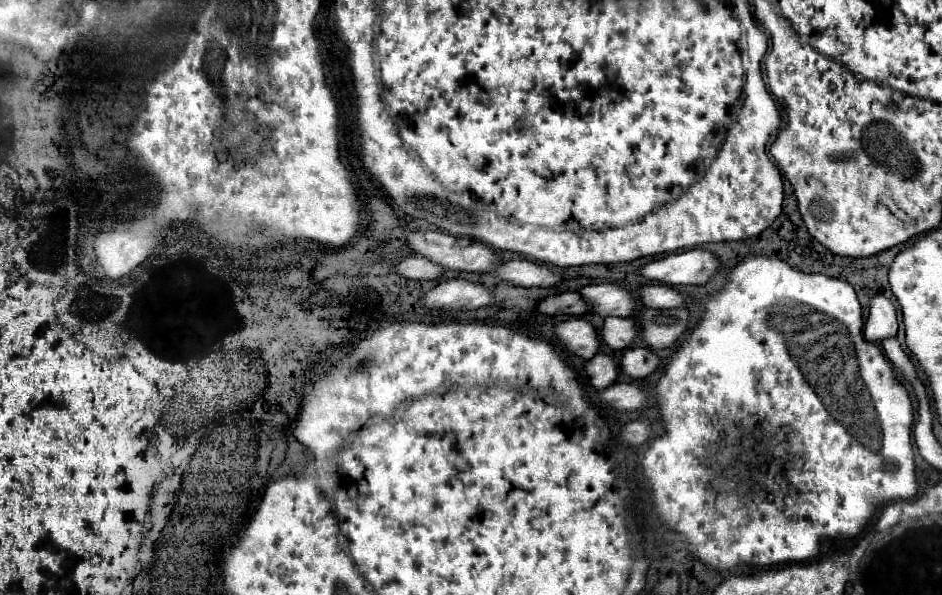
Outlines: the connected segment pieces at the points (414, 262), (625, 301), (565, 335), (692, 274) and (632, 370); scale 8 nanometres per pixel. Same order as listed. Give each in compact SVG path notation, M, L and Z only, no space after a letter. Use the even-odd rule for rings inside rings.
M405 256L395 264L395 272L411 280L435 280L445 270L437 268L437 264L431 264L429 260L423 260L421 256Z
M591 284L581 288L579 294L585 302L589 302L591 314L601 318L629 318L635 312L635 298L617 284Z
M569 318L565 322L557 322L553 328L555 338L575 356L589 360L599 352L601 340L597 330L585 318Z
M701 248L687 250L681 254L669 254L665 258L647 262L641 266L641 276L675 285L704 285L717 270L717 258Z
M629 348L619 360L619 370L635 380L649 376L653 370L657 370L657 366L659 358L649 348Z

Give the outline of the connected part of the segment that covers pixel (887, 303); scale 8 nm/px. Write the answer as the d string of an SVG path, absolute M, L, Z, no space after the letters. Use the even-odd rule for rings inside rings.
M873 296L871 298L871 312L865 324L865 338L869 342L885 340L887 336L897 334L897 310L893 302L885 296Z

